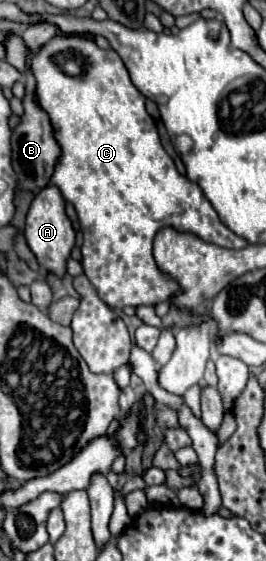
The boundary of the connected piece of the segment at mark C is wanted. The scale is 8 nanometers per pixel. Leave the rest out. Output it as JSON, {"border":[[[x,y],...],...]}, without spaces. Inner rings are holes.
{"border":[[[55,35],[39,53],[33,55],[31,71],[37,79],[35,91],[39,105],[51,115],[55,137],[63,151],[51,183],[61,191],[65,201],[73,203],[77,211],[83,231],[83,271],[109,307],[123,309],[127,305],[157,305],[175,293],[177,283],[169,279],[169,275],[161,273],[153,257],[153,241],[157,231],[163,227],[193,233],[207,243],[227,249],[243,249],[249,245],[247,239],[235,235],[219,221],[201,189],[177,171],[173,159],[159,141],[155,121],[145,111],[145,97],[131,83],[125,63],[117,51],[101,49],[87,37]],[[63,63],[83,63],[81,75],[69,75],[63,69]]]}

